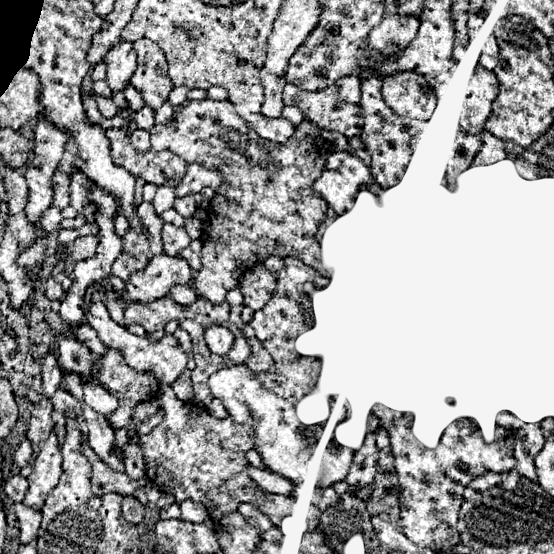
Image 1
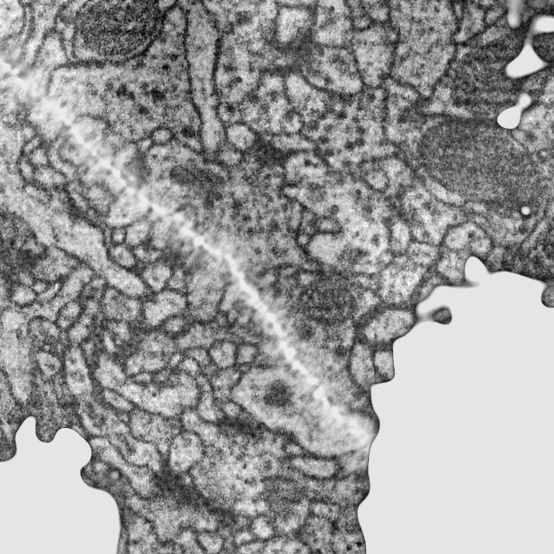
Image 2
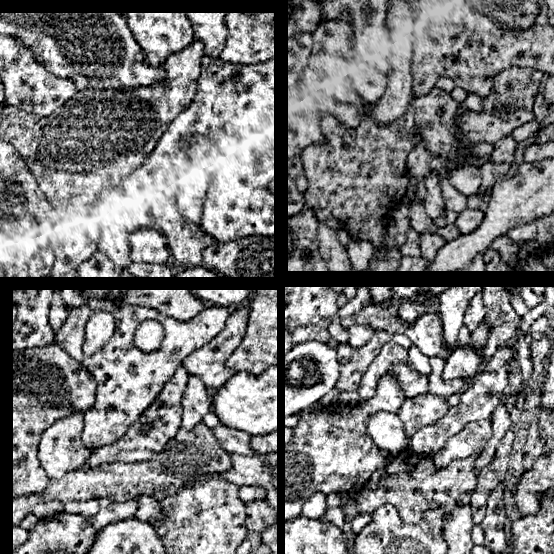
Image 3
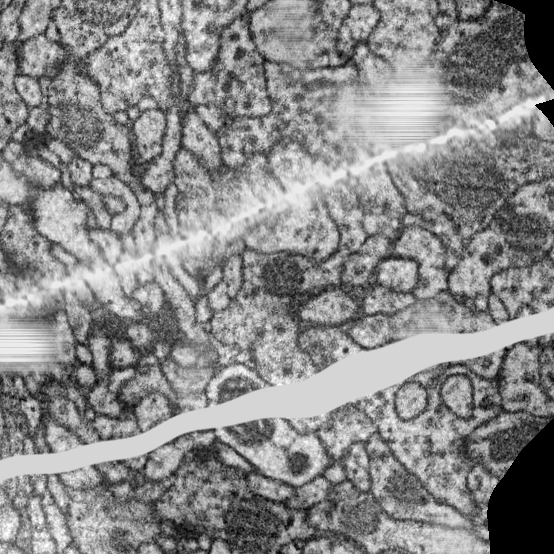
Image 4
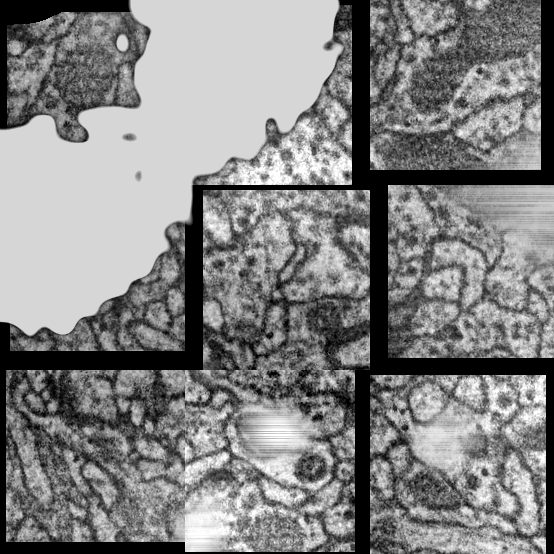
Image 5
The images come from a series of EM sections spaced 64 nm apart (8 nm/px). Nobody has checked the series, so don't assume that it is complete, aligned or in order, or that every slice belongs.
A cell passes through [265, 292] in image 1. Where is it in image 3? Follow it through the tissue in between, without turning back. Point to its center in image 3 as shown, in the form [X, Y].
[336, 257]

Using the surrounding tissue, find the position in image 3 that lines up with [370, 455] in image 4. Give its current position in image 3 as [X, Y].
[182, 394]

